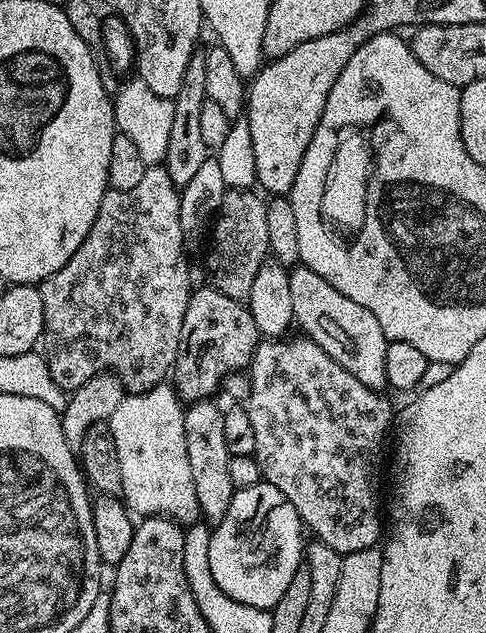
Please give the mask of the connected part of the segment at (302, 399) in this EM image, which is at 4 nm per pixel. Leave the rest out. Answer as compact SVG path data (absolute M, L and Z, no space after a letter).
M306 336L298 337L299 338L293 339L292 342L283 342L287 340L260 341L258 348L255 349L255 355L251 358L251 365L249 367L251 391L249 392L247 400L245 401L245 405L247 411L249 412L249 420L253 423L253 433L255 439L257 440L254 456L257 460L257 464L261 468L261 472L263 473L262 481L273 484L273 488L277 488L277 492L281 492L284 496L286 496L287 502L289 504L293 504L293 508L297 508L297 512L299 513L299 520L303 523L304 527L306 527L306 529L310 531L310 533L312 530L312 532L315 533L314 537L318 539L318 541L323 542L329 548L333 548L338 554L347 555L353 552L360 552L361 549L378 547L380 545L381 539L384 537L385 534L385 518L384 515L381 513L381 506L379 510L379 489L381 489L383 486L383 441L386 440L387 429L389 429L391 426L391 402L389 399L386 398L386 393L374 390L373 388L369 388L365 384L361 384L361 380L357 380L357 376L351 375L350 372L345 372L345 368L341 368L341 364L337 364L337 360L333 360L333 356L329 356L329 352L325 352L325 348L321 348L311 338Z

